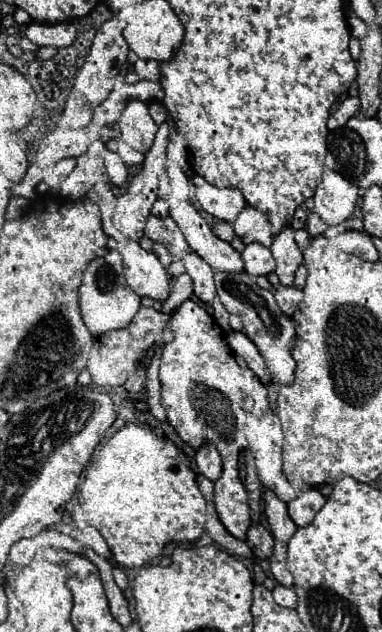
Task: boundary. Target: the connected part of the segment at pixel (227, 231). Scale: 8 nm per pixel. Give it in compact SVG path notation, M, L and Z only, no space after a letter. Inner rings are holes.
M218 221L214 227L212 227L212 231L218 235L218 237L222 237L224 241L232 241L234 239L234 231L232 231L232 225L228 223L228 221Z

